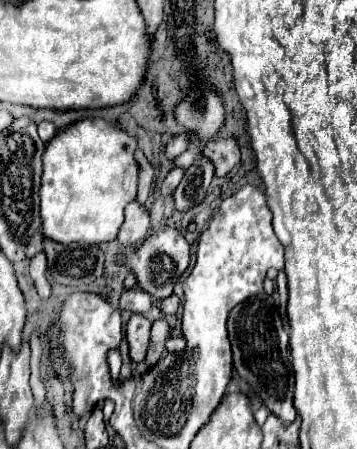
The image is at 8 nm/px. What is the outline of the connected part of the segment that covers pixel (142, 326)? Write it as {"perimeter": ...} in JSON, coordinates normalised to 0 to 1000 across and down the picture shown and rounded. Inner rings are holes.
{"perimeter":[[[373,699],[350,726],[350,748],[361,762],[361,793],[373,806],[401,806],[417,775],[423,717],[401,699]]]}

